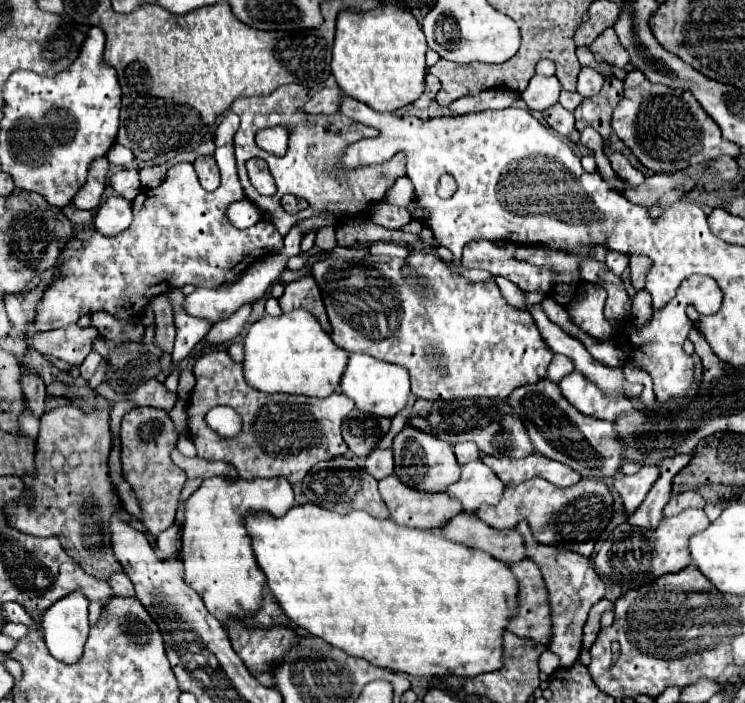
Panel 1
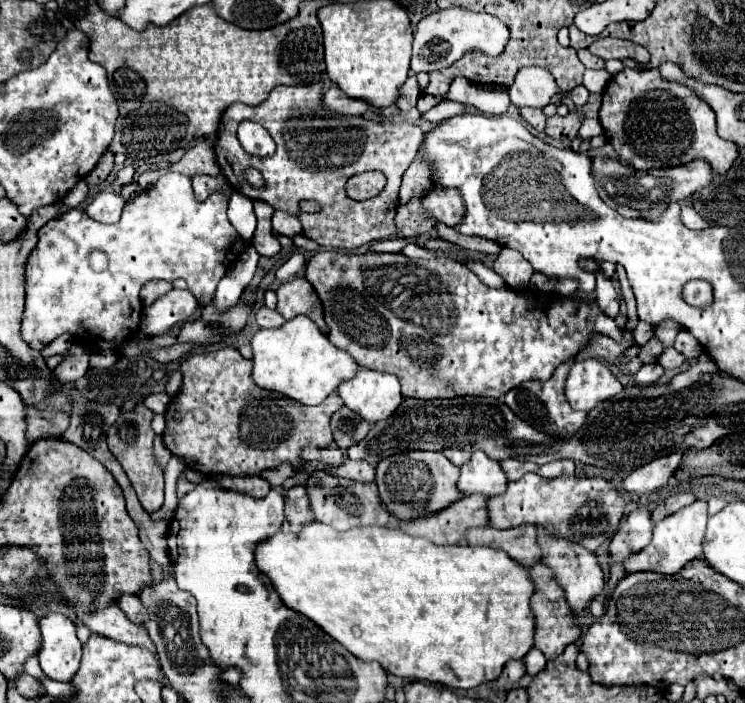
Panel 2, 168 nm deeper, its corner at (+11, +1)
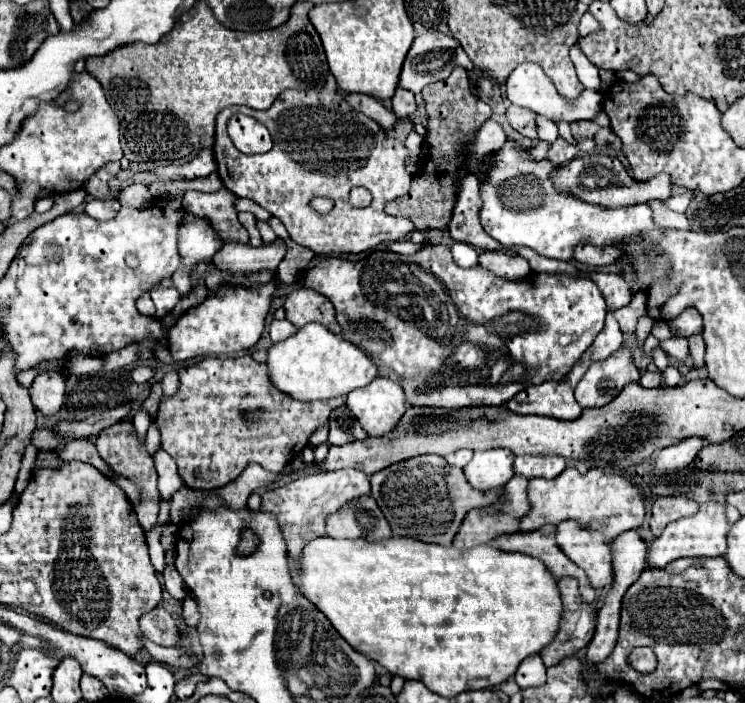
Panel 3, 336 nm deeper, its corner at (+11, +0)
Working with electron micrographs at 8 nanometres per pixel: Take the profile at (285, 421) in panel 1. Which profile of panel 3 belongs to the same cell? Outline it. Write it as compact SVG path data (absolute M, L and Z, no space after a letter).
M250 354L238 358L202 358L196 364L186 364L178 370L180 388L172 398L162 398L156 426L162 434L162 448L176 460L184 484L192 490L218 490L238 478L250 462L258 462L266 470L280 470L284 462L300 456L308 446L310 436L324 424L334 408L344 406L344 398L296 402L286 394L280 394L268 382L268 370L264 364L252 360Z

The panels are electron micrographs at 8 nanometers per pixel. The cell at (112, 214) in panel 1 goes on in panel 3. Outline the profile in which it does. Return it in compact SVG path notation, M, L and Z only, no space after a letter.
M92 198L86 202L84 212L96 220L112 220L120 210L120 204L116 198Z

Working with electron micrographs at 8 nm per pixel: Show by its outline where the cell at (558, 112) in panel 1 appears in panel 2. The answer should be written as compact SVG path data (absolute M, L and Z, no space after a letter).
M522 107L520 109L520 115L536 129L536 131L544 131L544 125L546 125L546 117L540 109L532 109L532 107Z

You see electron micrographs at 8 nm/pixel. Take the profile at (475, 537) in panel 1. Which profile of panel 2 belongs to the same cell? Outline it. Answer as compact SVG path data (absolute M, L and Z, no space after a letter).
M520 525L514 529L506 529L506 531L500 531L494 527L468 529L466 541L470 545L486 545L486 547L504 549L512 559L516 559L524 567L536 565L544 557L536 543L536 527L534 525Z

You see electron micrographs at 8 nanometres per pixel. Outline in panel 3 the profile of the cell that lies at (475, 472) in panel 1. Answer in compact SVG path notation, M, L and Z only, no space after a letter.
M504 448L494 450L476 450L474 458L464 466L464 476L472 488L488 492L502 488L512 474L514 454Z

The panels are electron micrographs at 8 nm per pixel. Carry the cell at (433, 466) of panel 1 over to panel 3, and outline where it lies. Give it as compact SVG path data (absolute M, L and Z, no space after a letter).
M426 454L404 462L396 462L370 476L372 496L382 508L394 536L410 536L422 542L450 546L464 514L476 506L496 502L500 490L474 490L464 478L462 470L450 466L442 456Z

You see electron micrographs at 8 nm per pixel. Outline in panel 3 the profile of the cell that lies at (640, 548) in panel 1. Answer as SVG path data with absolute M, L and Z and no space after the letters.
M706 502L700 506L700 510L694 516L670 522L664 528L664 532L658 538L654 538L652 546L648 548L648 564L652 568L662 568L678 558L688 558L688 556L716 558L716 556L722 556L726 550L726 532L728 532L728 522L724 516L724 506L720 502Z

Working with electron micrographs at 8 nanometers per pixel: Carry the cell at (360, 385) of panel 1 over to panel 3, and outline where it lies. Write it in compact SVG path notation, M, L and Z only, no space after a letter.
M382 376L346 396L346 406L358 418L368 436L380 436L392 430L406 410L404 404L404 390L398 382Z

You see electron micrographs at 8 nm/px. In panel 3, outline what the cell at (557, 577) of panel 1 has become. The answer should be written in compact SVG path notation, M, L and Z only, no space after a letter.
M560 522L556 526L558 548L586 572L592 588L604 588L612 584L608 542L610 540L600 538L600 534L592 534L576 526L576 522Z

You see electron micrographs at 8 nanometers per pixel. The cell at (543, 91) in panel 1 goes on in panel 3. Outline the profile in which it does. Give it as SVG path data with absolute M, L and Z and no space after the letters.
M532 62L520 64L506 82L506 96L512 104L534 110L536 114L548 118L548 120L564 120L564 122L576 122L576 120L590 120L596 112L602 110L602 94L594 90L584 90L576 100L568 100L566 96L558 94L554 82L546 76L546 72Z

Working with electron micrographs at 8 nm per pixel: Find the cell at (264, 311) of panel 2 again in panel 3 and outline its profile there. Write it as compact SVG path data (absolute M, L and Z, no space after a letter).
M272 320L272 324L270 324L270 338L272 338L272 342L280 342L280 340L292 336L296 330L298 328L292 326L288 320Z

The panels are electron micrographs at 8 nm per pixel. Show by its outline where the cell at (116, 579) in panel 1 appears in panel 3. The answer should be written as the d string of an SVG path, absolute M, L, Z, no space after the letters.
M160 606L152 608L150 612L144 612L138 622L140 622L142 634L148 640L162 644L162 646L174 646L176 644L178 626L176 626L176 620L170 616L168 610L164 610Z

